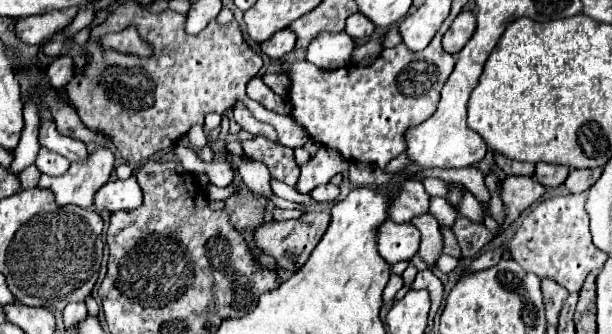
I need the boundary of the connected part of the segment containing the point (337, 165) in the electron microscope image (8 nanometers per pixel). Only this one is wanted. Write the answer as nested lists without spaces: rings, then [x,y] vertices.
[[[320,146],[316,156],[312,156],[306,164],[300,166],[300,180],[298,180],[298,192],[308,194],[320,184],[328,184],[330,178],[338,172],[348,170],[348,162],[340,156],[340,152],[332,148]]]

